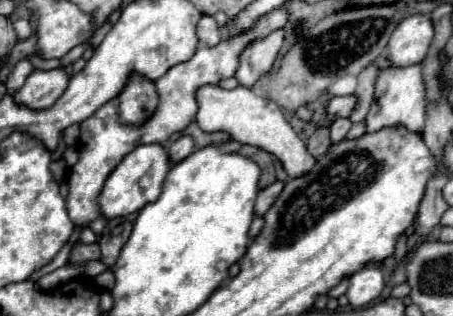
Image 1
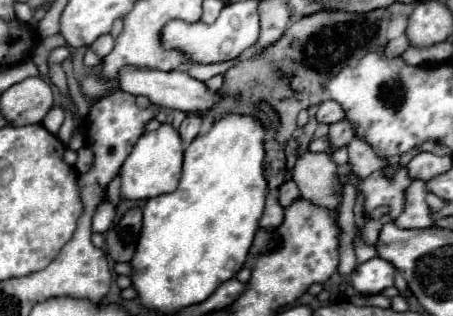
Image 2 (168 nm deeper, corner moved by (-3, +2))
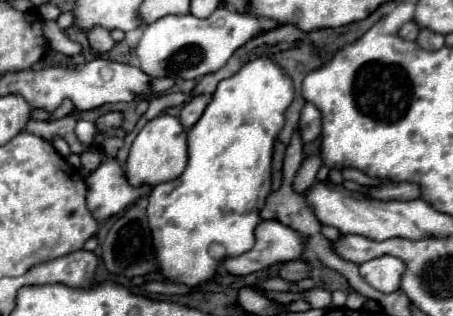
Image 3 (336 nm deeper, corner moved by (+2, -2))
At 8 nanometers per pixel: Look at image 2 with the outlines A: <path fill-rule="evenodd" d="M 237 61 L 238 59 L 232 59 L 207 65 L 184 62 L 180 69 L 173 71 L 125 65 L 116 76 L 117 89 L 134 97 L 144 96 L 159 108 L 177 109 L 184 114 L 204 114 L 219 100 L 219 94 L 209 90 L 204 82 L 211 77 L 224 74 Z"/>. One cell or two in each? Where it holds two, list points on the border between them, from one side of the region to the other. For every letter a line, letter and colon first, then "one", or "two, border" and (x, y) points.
A: two, border (180, 68), (192, 76), (203, 82)

